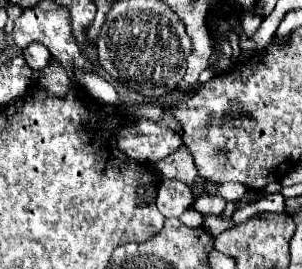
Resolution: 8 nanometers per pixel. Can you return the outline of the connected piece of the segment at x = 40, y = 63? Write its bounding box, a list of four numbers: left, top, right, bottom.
[24,43,50,69]

